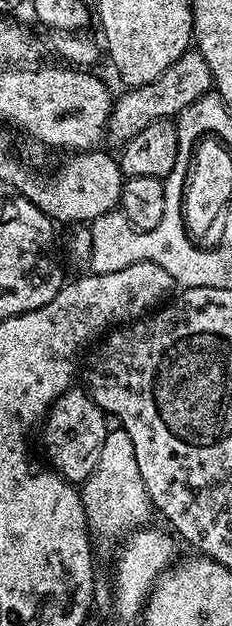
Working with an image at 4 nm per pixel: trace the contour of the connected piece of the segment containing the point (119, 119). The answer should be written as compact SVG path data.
M186 51L178 61L171 63L171 67L167 67L167 71L163 71L163 75L159 75L157 81L130 88L122 97L118 96L114 100L107 126L108 140L124 143L139 135L147 123L176 119L184 109L191 107L191 103L213 88L213 76L211 67L207 67L207 59L203 59L203 55L196 51Z

